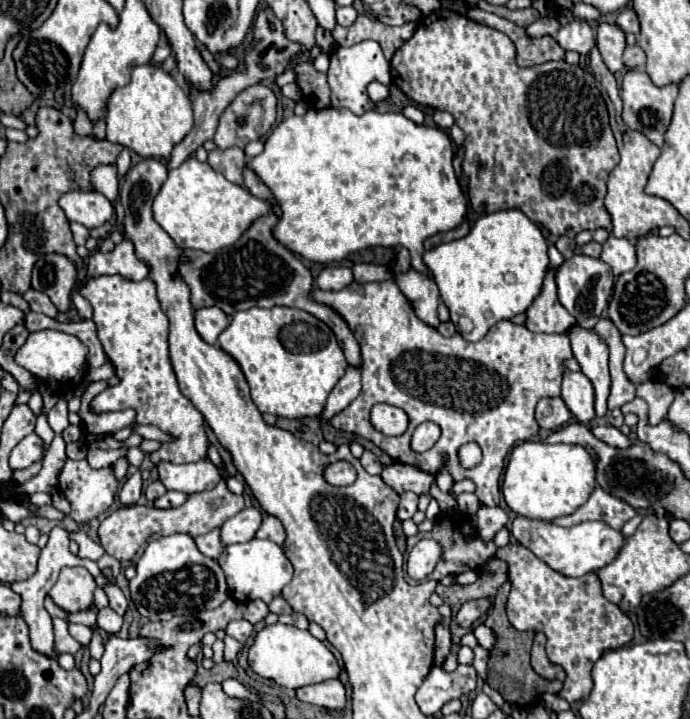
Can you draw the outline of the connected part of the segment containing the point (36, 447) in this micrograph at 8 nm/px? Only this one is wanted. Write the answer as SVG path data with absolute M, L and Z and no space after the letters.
M31 433L15 445L9 457L9 465L11 469L25 469L31 463L41 461L41 457L43 457L43 439L37 433Z

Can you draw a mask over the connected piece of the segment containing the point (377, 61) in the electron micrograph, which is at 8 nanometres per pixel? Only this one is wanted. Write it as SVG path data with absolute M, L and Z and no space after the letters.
M365 41L365 43L353 45L353 47L347 47L347 49L337 47L335 51L331 51L329 57L331 57L331 67L329 67L327 77L329 77L329 87L331 87L331 105L351 109L357 115L361 115L369 109L375 109L373 101L367 95L367 85L371 81L381 81L383 85L391 83L389 63L383 57L379 43Z

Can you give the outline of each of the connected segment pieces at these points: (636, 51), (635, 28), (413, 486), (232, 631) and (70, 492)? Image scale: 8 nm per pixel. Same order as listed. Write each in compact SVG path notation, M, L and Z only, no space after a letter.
M639 45L627 47L623 53L623 63L627 69L641 69L645 65L645 53Z
M627 7L619 13L617 17L617 25L625 31L625 33L639 33L639 19L637 19L637 13L633 7Z
M391 463L387 467L383 467L383 481L387 485L391 485L397 493L403 491L413 491L415 495L423 495L423 489L429 489L429 485L435 481L433 475L429 475L431 479L425 481L427 473L423 473L421 469L413 467L413 465L405 465L405 463Z
M241 619L241 621L231 621L225 631L227 631L227 635L231 635L233 639L237 639L239 643L245 643L245 641L251 637L251 633L253 633L253 625L251 625L249 621L245 621L245 619Z
M65 461L59 473L59 489L71 503L71 517L77 523L105 513L117 493L117 479L111 467L91 469L87 461Z

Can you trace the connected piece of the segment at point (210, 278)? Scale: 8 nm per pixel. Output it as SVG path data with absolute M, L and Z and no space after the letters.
M269 213L267 217L257 219L245 235L229 249L217 251L217 253L205 253L205 251L193 251L185 249L183 261L179 267L179 273L191 287L191 303L195 309L207 307L207 305L219 305L229 317L237 311L251 309L251 307L297 307L303 311L309 311L317 319L321 319L325 325L331 327L331 331L337 335L337 341L341 343L341 349L345 353L345 359L351 367L361 365L361 351L359 343L355 341L353 333L349 331L347 323L327 305L319 305L309 299L313 277L305 265L293 257L293 253L281 245L275 235L273 227L277 225L277 217Z

